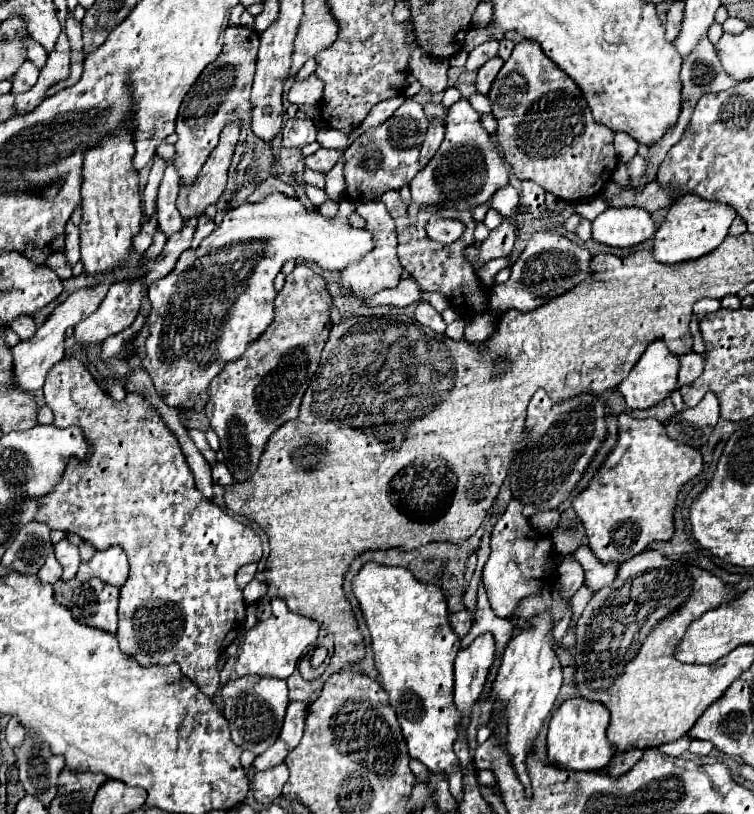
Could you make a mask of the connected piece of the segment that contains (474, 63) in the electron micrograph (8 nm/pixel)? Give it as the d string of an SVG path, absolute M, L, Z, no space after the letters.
M486 40L484 44L476 46L470 54L468 54L468 62L466 62L466 70L478 70L482 68L490 58L498 56L498 46L500 46L500 40Z

